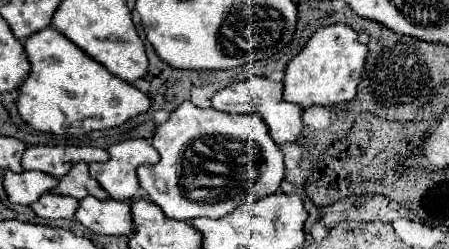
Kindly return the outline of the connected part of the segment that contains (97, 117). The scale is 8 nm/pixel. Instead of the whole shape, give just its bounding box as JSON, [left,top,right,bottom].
[20,27,150,135]

